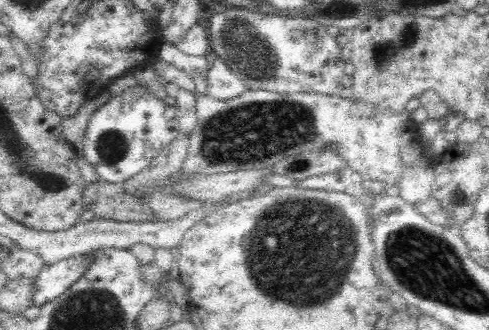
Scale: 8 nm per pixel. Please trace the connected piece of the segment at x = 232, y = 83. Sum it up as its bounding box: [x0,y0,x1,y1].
[206,55,247,101]

